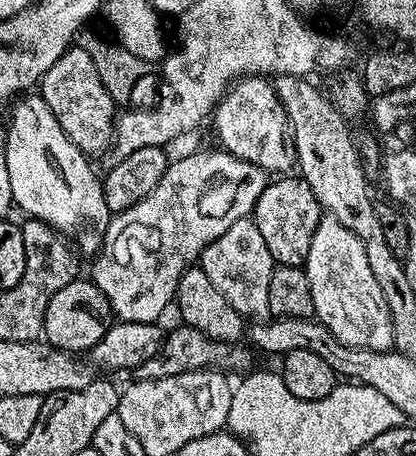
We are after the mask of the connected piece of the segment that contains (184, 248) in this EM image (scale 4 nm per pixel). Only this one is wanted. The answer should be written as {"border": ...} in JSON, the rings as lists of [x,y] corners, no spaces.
{"border":[[[216,149],[217,151],[195,151],[192,155],[183,155],[179,160],[168,162],[165,169],[165,177],[161,177],[161,181],[157,181],[157,189],[153,189],[153,193],[149,193],[149,197],[145,197],[141,201],[137,201],[137,205],[133,205],[129,209],[112,214],[111,224],[107,227],[107,232],[103,238],[103,248],[99,250],[99,254],[94,256],[93,263],[95,268],[89,272],[90,278],[97,285],[97,289],[101,289],[101,293],[105,295],[111,306],[112,316],[119,321],[141,321],[142,323],[154,323],[162,320],[163,310],[168,306],[172,306],[175,298],[175,290],[181,281],[181,277],[187,268],[192,266],[202,256],[203,250],[207,248],[213,241],[217,241],[217,237],[221,237],[221,233],[225,233],[225,229],[229,229],[229,225],[233,225],[233,221],[241,221],[248,218],[254,212],[257,205],[257,197],[261,197],[261,193],[265,190],[269,182],[269,173],[265,169],[261,169],[257,165],[253,165],[249,161],[241,161],[237,156],[233,156],[224,149]]]}

